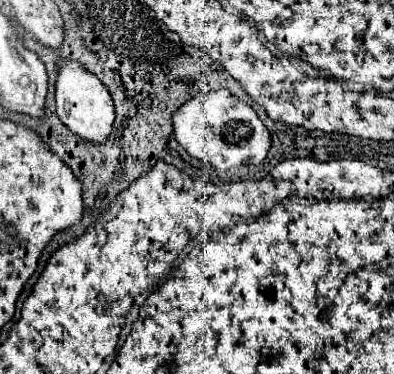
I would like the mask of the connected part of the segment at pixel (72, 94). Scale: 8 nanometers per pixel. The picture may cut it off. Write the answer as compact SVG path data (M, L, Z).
M58 57L56 67L58 67L56 105L58 105L58 117L62 119L62 123L74 135L78 135L90 143L106 141L112 131L112 123L114 123L114 103L112 103L112 97L110 97L110 91L106 89L106 85L102 85L102 81L78 61Z

